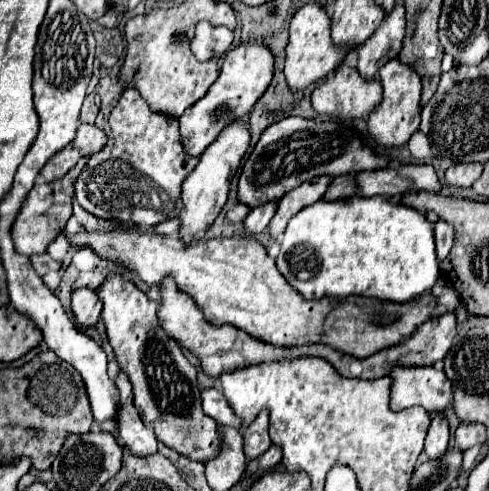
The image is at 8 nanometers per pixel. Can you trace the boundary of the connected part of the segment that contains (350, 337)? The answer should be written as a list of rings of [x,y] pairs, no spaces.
[[[80,227],[76,233],[62,229],[60,235],[64,235],[74,247],[90,247],[102,259],[122,265],[138,275],[148,287],[156,287],[164,277],[172,277],[178,289],[196,301],[208,323],[234,325],[250,337],[276,347],[324,343],[336,351],[364,359],[380,349],[404,341],[420,323],[438,315],[430,293],[426,293],[418,303],[388,303],[384,315],[396,317],[392,325],[376,323],[376,317],[382,313],[382,305],[376,299],[354,295],[346,299],[322,297],[306,301],[294,287],[290,287],[290,283],[284,281],[264,245],[252,237],[220,237],[184,243],[182,239],[136,227],[120,227],[114,231],[86,231]]]

